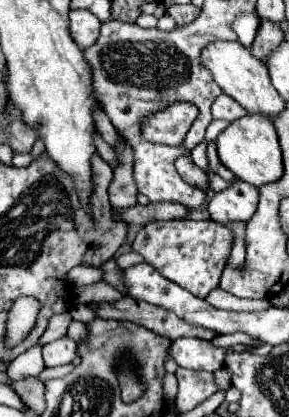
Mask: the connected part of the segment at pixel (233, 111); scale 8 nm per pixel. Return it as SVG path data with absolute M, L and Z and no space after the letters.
M220 94L214 100L214 104L212 104L212 116L214 118L224 118L224 120L232 122L236 118L246 116L246 110L234 98L230 98L228 94Z

